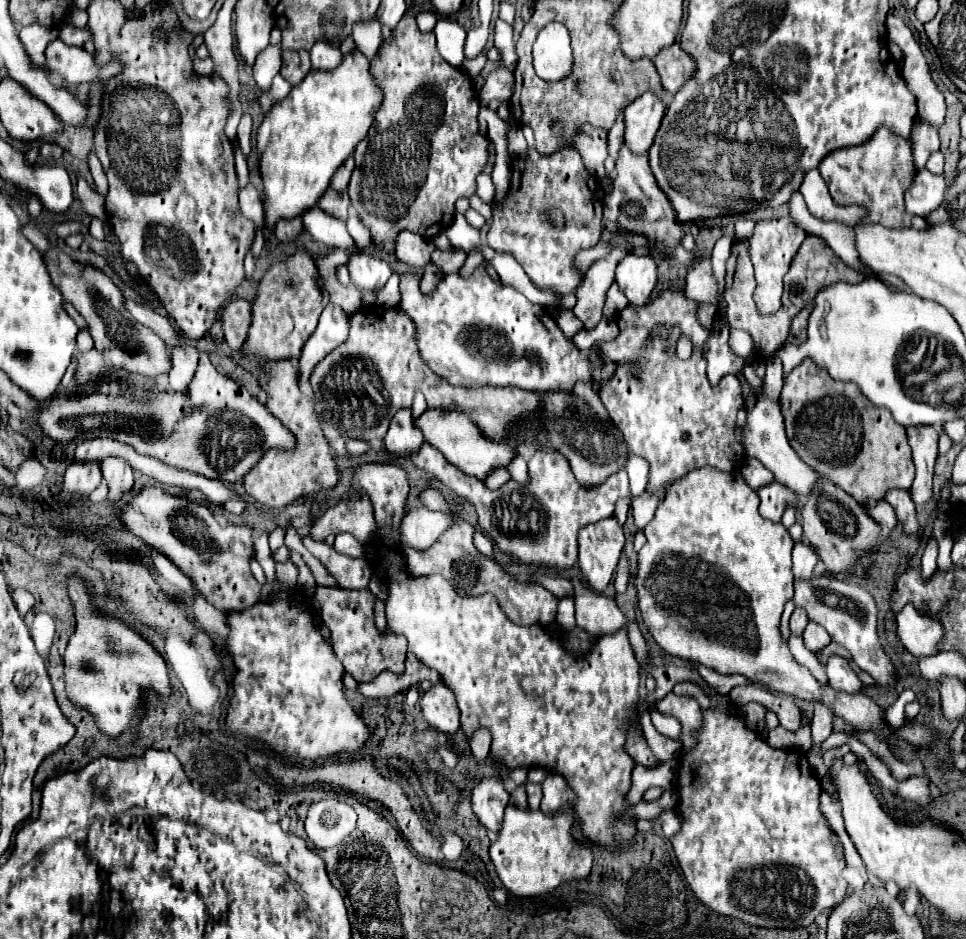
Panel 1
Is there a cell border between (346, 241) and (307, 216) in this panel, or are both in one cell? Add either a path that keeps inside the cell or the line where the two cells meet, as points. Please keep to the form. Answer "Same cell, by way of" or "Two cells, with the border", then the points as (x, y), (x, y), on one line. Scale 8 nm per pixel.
Same cell, by way of (327, 229)

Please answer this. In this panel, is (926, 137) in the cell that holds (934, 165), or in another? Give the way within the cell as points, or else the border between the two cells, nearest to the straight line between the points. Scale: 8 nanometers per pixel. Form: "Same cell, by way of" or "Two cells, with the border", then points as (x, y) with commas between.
Two cells, with the border (926, 168), (925, 163), (928, 161), (930, 155), (933, 152), (939, 150)

